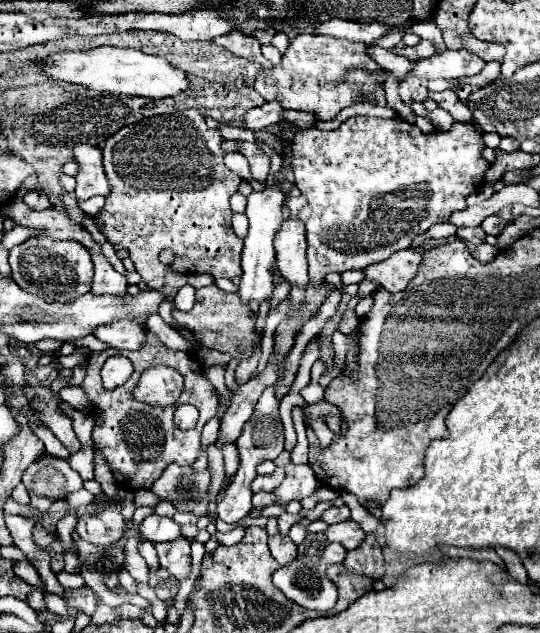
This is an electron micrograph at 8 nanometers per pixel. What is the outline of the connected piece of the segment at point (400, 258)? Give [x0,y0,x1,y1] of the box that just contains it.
[362,239,442,291]

